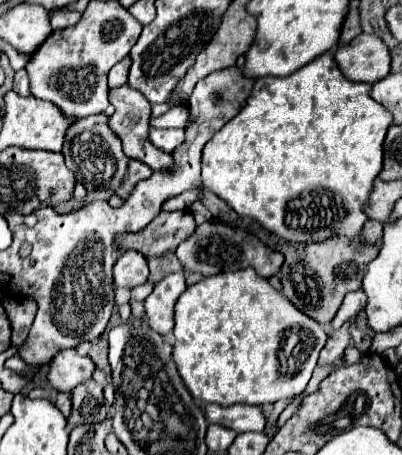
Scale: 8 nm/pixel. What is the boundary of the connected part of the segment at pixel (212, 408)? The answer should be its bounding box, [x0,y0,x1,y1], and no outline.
[205,404,265,432]

